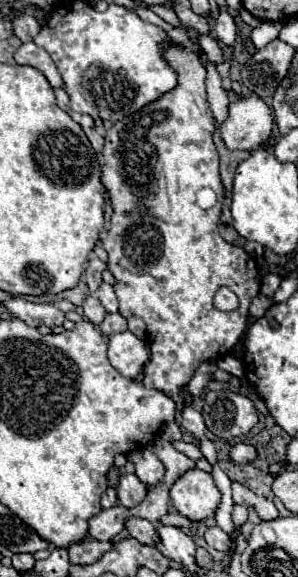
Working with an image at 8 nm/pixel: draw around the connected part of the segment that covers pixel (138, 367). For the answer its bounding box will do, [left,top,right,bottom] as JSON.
[109,332,149,378]

